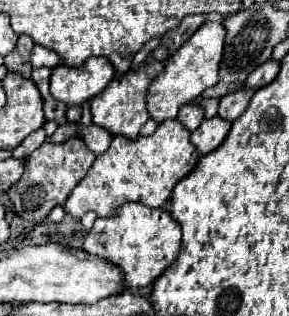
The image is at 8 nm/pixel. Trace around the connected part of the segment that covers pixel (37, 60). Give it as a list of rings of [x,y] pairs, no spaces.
[[[37,46],[33,48],[33,54],[31,54],[31,66],[39,68],[39,66],[49,66],[49,68],[55,68],[57,64],[61,62],[59,54],[55,54],[53,50],[47,50],[43,46]]]

